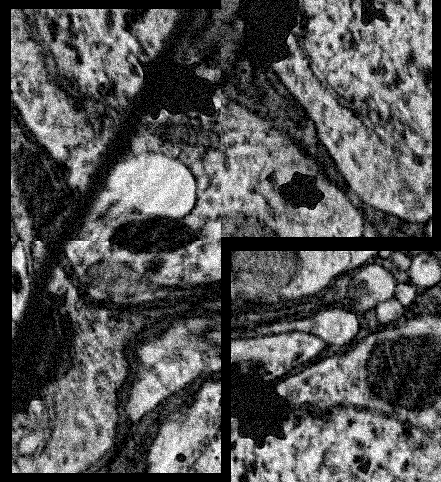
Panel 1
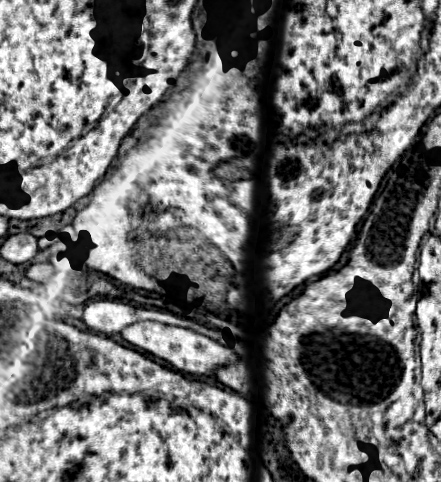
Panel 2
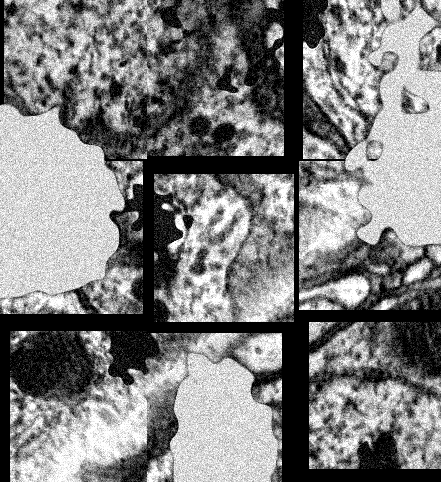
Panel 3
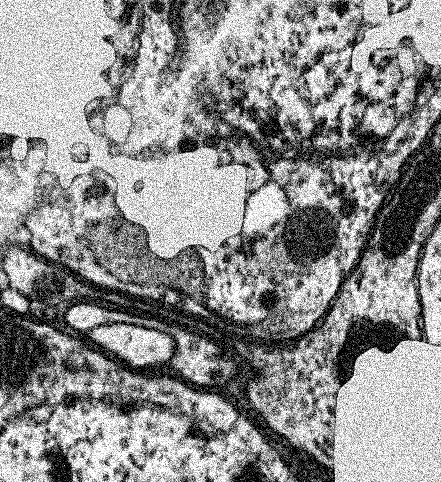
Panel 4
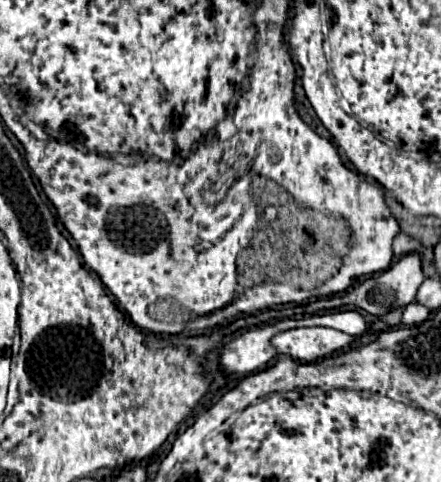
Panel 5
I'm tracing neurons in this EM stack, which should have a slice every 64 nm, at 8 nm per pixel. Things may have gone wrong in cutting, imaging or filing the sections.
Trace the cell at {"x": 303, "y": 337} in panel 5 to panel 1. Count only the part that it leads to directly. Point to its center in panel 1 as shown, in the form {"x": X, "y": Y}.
{"x": 264, "y": 360}

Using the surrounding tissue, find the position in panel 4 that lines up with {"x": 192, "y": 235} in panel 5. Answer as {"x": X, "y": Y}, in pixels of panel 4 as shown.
{"x": 253, "y": 242}

